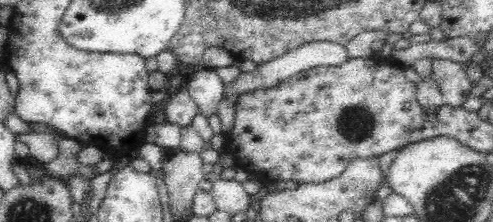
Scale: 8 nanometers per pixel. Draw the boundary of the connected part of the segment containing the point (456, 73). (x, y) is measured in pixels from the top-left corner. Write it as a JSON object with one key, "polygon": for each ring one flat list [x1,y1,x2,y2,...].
{"polygon":[[432,58,431,75,438,82,444,104,460,107,470,97,472,82,466,75,464,64,449,59]]}

